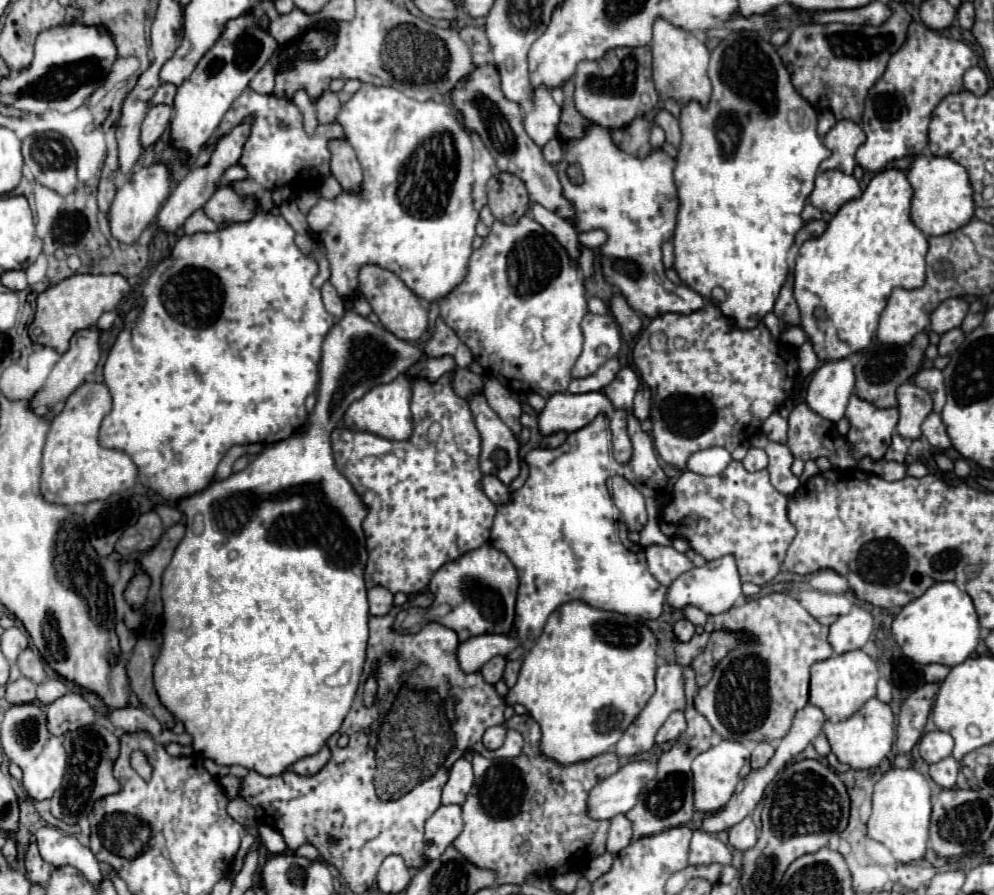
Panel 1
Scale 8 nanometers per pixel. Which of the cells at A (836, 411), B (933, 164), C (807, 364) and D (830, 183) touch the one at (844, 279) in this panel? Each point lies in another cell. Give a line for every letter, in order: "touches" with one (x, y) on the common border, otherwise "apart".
A: touches (835, 359)
B: touches (910, 205)
C: touches (813, 351)
D: touches (849, 200)

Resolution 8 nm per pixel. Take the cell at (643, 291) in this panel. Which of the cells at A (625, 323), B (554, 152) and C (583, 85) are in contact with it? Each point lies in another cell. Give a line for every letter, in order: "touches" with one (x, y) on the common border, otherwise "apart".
A: touches (629, 304)
B: touches (561, 157)
C: touches (601, 126)

